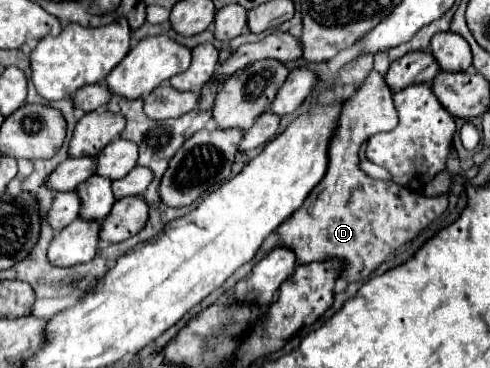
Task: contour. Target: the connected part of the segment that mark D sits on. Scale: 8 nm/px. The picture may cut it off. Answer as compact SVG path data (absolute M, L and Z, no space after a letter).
M373 69L355 95L343 101L337 127L329 143L329 165L325 177L309 193L297 213L277 229L277 247L291 249L297 257L297 265L339 259L343 263L339 279L349 283L363 281L391 253L417 237L419 231L431 225L447 209L447 195L425 197L393 185L391 181L371 179L359 169L357 153L361 143L371 135L391 131L397 125L391 95L391 89L383 83L383 75Z

